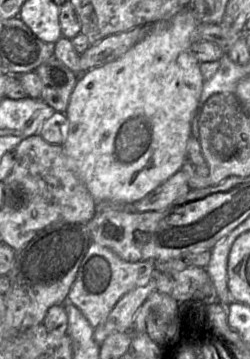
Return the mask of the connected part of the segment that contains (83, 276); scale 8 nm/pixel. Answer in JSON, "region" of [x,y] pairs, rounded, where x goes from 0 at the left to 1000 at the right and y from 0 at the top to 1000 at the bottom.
{"region":[[[364,671],[272,813],[268,838],[304,852],[380,914],[420,894],[496,819],[596,786],[616,747],[620,727],[508,730],[440,694]]]}

